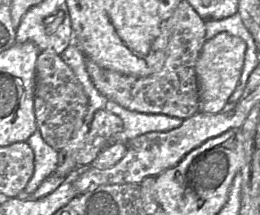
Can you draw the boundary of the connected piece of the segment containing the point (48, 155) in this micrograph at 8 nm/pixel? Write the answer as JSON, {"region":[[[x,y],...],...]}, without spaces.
{"region":[[[36,131],[26,141],[34,152],[34,173],[24,189],[25,194],[32,194],[40,184],[50,177],[58,166],[58,151],[49,146]]]}

